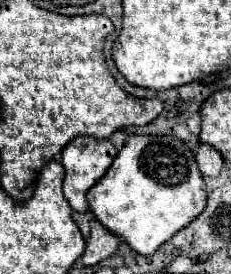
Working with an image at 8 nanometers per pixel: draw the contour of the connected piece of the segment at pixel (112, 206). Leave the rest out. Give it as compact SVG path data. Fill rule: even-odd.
M131 135L107 173L87 191L95 219L139 255L153 255L161 243L187 227L207 203L193 153L177 137Z

